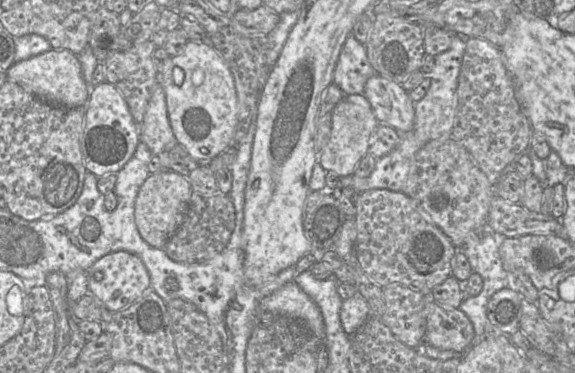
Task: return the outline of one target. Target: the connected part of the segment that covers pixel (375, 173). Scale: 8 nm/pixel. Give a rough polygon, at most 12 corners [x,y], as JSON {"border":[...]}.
{"border":[[465,38],[434,57],[431,84],[414,104],[412,130],[367,178],[338,187],[403,192],[415,154],[451,138]]}

